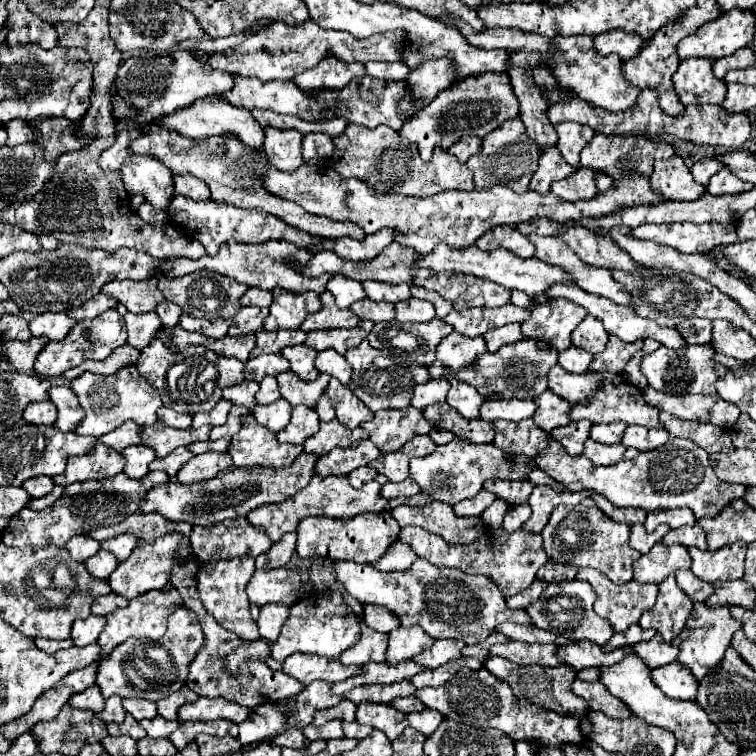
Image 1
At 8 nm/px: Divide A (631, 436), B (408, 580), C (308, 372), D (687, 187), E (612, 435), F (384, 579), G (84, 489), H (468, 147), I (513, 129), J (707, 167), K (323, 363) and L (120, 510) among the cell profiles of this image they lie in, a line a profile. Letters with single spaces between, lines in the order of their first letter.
A
B F
C
D
E
G L
H
I
J
K

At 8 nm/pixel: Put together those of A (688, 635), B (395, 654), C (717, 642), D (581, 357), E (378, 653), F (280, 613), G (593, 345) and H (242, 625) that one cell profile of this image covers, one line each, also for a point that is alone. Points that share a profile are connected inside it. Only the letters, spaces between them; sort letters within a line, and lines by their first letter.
A C
B
D
E
F
G
H

